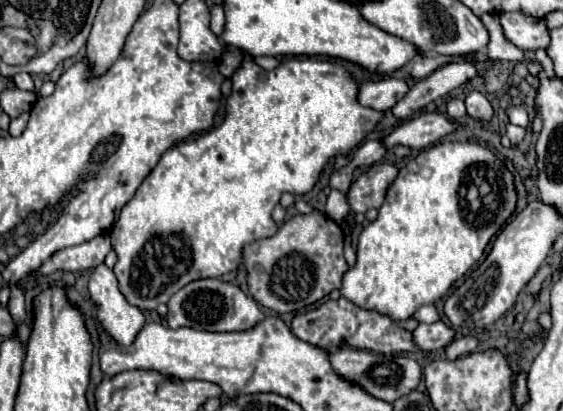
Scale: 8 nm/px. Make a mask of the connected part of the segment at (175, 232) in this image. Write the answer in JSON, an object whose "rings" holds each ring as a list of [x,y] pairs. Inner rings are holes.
{"rings":[[[243,52],[241,66],[233,72],[231,80],[233,92],[227,100],[223,124],[205,136],[169,148],[143,180],[141,188],[137,188],[129,204],[125,204],[111,230],[111,246],[119,256],[113,272],[121,294],[143,312],[167,304],[177,290],[193,280],[217,278],[237,270],[243,262],[245,244],[269,238],[277,232],[271,212],[275,204],[279,204],[281,194],[309,192],[329,158],[355,148],[383,116],[381,112],[359,106],[357,82],[343,66],[327,60],[291,58],[267,74],[255,64],[249,52]]]}

